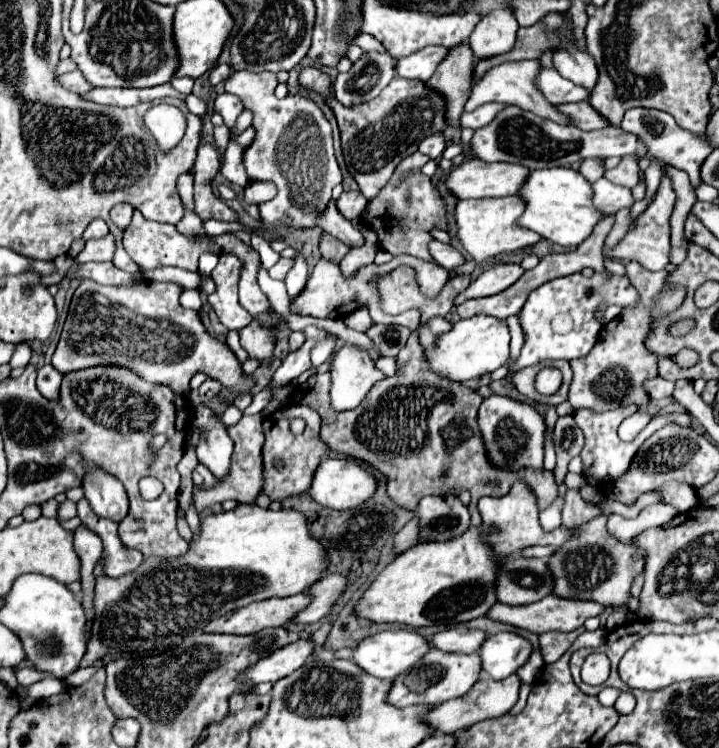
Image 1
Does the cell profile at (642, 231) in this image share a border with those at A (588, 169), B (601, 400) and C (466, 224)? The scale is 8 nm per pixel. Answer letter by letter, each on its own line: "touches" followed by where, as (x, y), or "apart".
A: apart
B: touches (644, 266)
C: apart

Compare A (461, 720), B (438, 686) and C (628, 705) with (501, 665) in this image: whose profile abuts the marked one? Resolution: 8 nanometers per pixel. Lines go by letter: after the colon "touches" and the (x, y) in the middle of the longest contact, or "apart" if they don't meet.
A: touches (501, 678)
B: touches (480, 663)
C: apart

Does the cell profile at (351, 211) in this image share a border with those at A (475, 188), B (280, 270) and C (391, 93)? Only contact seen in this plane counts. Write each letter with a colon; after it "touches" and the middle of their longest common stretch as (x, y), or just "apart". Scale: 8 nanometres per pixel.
A: apart
B: apart
C: touches (363, 194)

